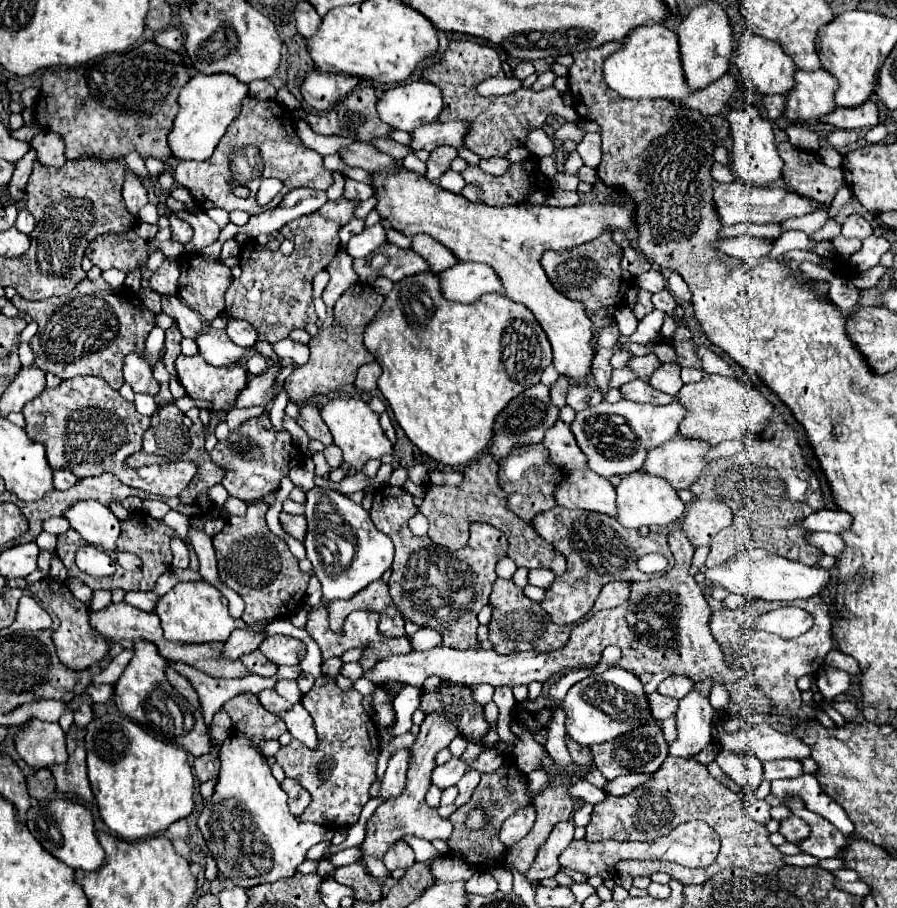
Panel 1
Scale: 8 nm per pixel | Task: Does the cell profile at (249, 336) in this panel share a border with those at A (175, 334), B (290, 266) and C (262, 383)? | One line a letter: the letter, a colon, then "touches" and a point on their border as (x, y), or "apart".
A: apart
B: touches (248, 323)
C: apart

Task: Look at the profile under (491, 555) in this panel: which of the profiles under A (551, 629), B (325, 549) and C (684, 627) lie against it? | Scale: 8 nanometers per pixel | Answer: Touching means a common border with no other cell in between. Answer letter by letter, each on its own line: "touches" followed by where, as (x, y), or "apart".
A: touches (491, 589)
B: touches (386, 535)
C: touches (458, 648)

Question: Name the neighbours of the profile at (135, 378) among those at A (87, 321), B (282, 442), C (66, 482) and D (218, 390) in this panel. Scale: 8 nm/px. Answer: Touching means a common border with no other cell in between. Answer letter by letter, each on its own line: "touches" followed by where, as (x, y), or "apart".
A: touches (123, 363)
B: apart
C: apart
D: apart

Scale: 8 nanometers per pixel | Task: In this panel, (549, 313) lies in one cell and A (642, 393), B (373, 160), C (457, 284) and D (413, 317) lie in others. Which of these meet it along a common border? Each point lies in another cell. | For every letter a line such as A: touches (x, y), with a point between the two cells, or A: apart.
A: apart
B: touches (387, 172)
C: touches (490, 267)
D: touches (536, 321)

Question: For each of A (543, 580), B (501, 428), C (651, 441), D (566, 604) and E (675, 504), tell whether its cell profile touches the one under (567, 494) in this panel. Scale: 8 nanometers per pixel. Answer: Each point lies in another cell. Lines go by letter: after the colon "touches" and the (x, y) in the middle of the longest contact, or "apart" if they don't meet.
A: apart
B: touches (547, 429)
C: touches (585, 455)
D: touches (587, 510)
E: touches (616, 502)

